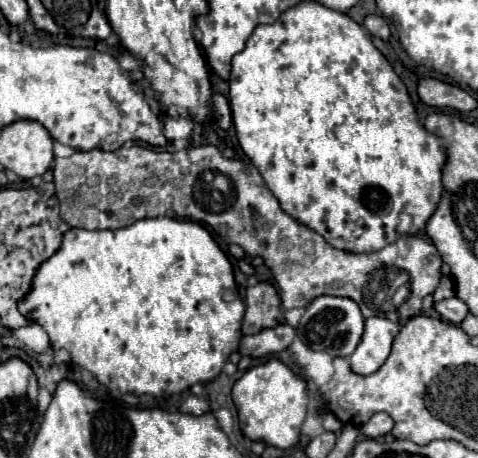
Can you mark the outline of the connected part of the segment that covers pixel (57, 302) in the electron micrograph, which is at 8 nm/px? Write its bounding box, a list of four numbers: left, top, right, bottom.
[18,218,244,396]

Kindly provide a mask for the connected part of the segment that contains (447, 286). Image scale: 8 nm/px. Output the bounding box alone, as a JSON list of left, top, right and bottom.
[434,276,454,302]

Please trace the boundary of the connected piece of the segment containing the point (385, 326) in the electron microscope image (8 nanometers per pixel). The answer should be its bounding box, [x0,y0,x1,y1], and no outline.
[348,318,398,374]

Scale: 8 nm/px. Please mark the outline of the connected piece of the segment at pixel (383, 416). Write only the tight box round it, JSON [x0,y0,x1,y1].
[360,412,394,440]

